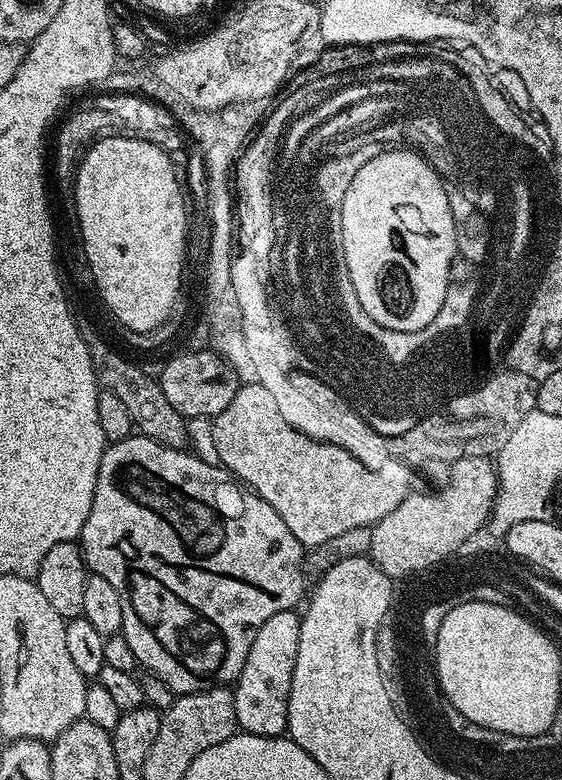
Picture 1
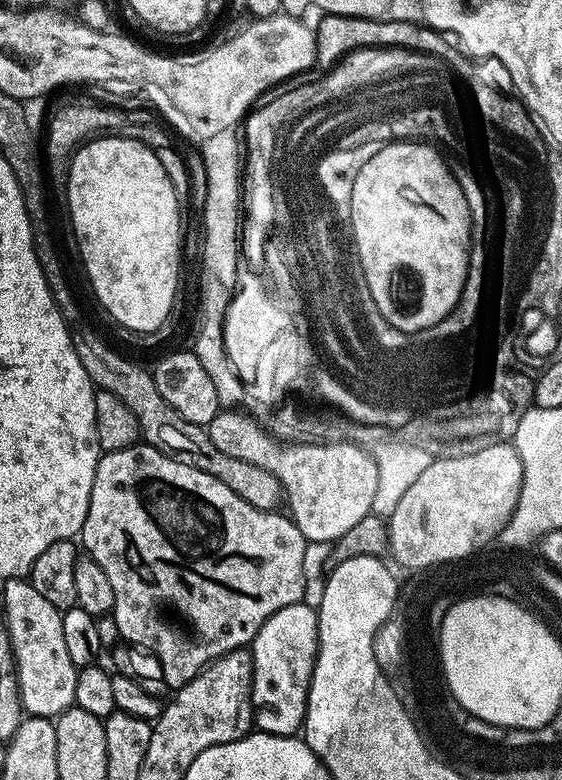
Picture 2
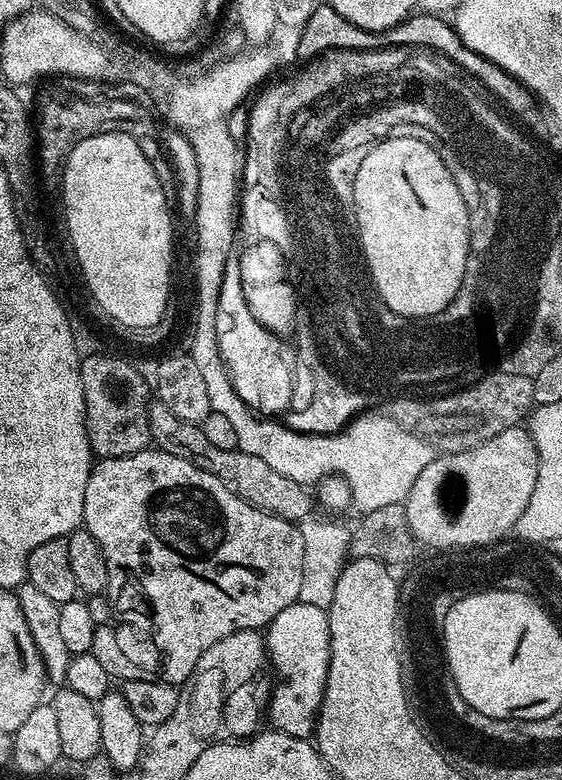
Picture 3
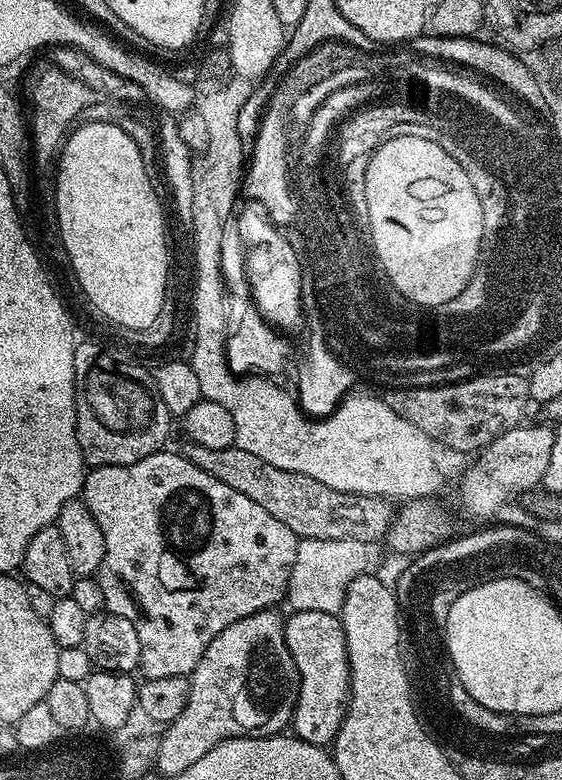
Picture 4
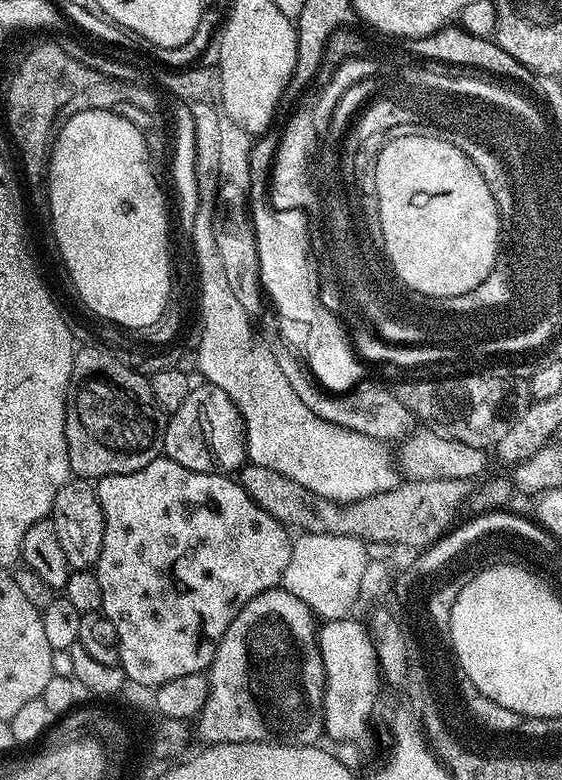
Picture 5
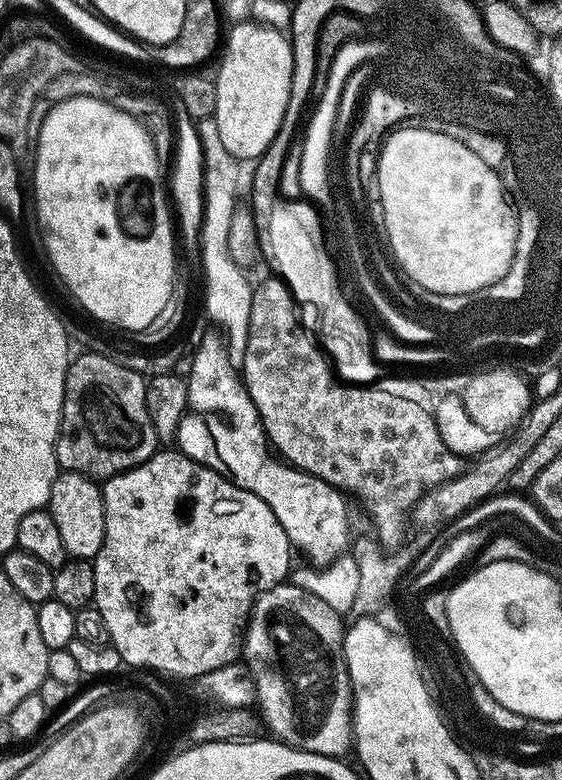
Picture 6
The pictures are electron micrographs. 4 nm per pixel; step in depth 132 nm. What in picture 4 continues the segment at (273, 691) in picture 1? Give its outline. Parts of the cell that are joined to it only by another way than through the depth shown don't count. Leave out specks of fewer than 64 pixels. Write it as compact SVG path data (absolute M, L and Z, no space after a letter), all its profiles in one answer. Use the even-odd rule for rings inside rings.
M315 610L293 611L285 619L284 634L286 646L300 675L300 689L292 715L291 731L300 740L311 744L331 745L344 721L350 687L348 646L340 617L334 613Z

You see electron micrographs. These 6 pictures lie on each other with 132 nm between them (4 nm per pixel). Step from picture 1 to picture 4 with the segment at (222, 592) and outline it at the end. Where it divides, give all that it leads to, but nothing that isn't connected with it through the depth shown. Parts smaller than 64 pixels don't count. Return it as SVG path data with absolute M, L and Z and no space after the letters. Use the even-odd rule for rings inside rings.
M161 450L142 458L142 462L133 464L115 464L114 466L102 466L92 468L84 477L82 499L90 514L94 514L94 522L102 526L102 538L106 538L106 554L98 573L98 579L104 595L104 607L109 612L118 614L122 618L130 618L134 622L134 630L138 630L138 642L140 643L140 667L139 671L144 680L154 678L170 678L171 676L191 677L193 670L198 666L202 654L206 654L206 646L226 630L238 618L246 618L250 614L267 612L277 607L279 600L283 601L288 595L288 583L291 578L291 568L294 566L298 538L274 514L262 510L246 494L238 494L238 490L230 490L226 482L218 482L206 470L198 470L194 462L190 462L179 451L168 452Z

